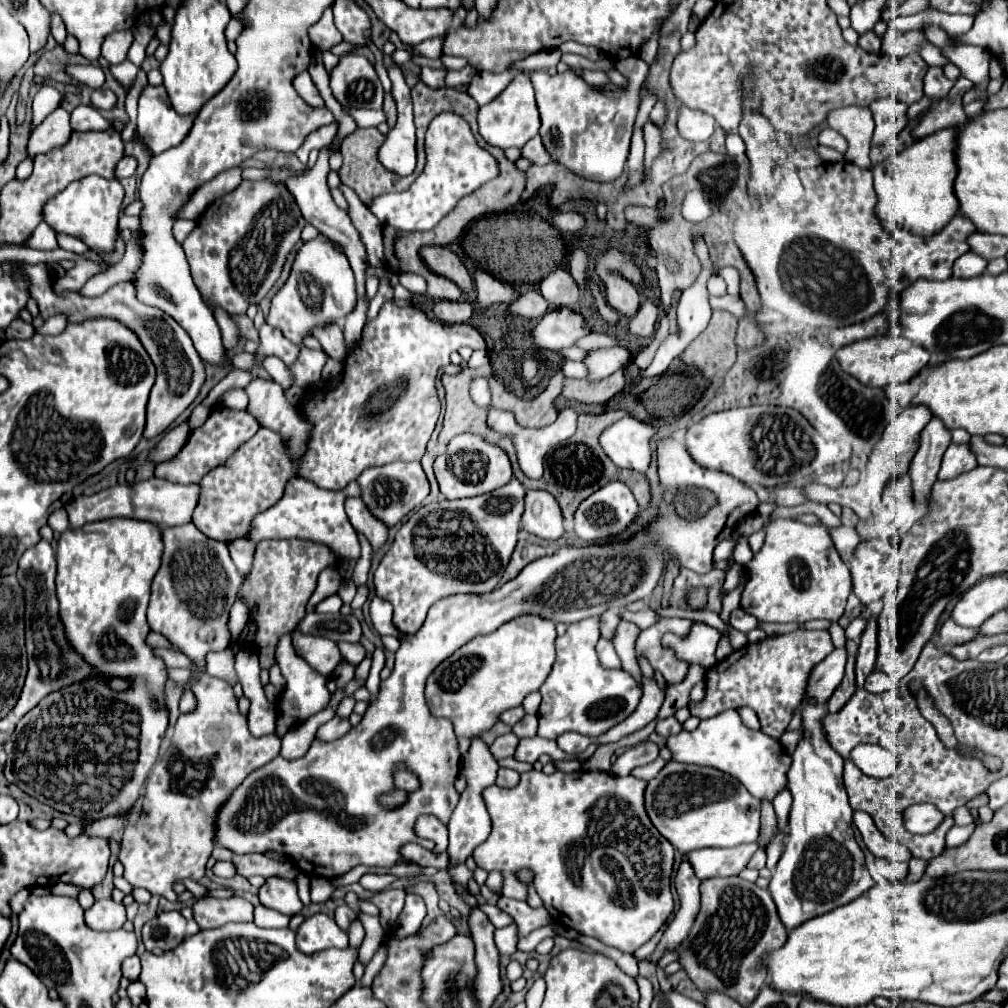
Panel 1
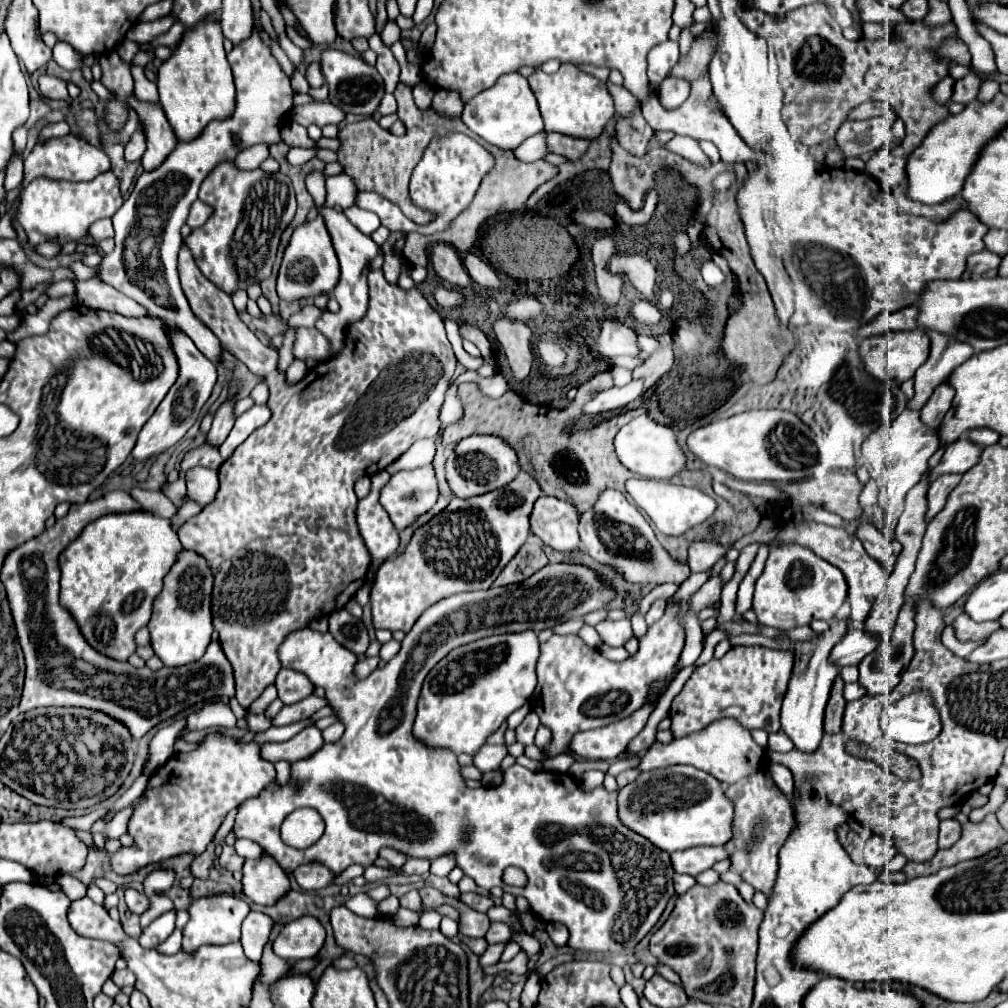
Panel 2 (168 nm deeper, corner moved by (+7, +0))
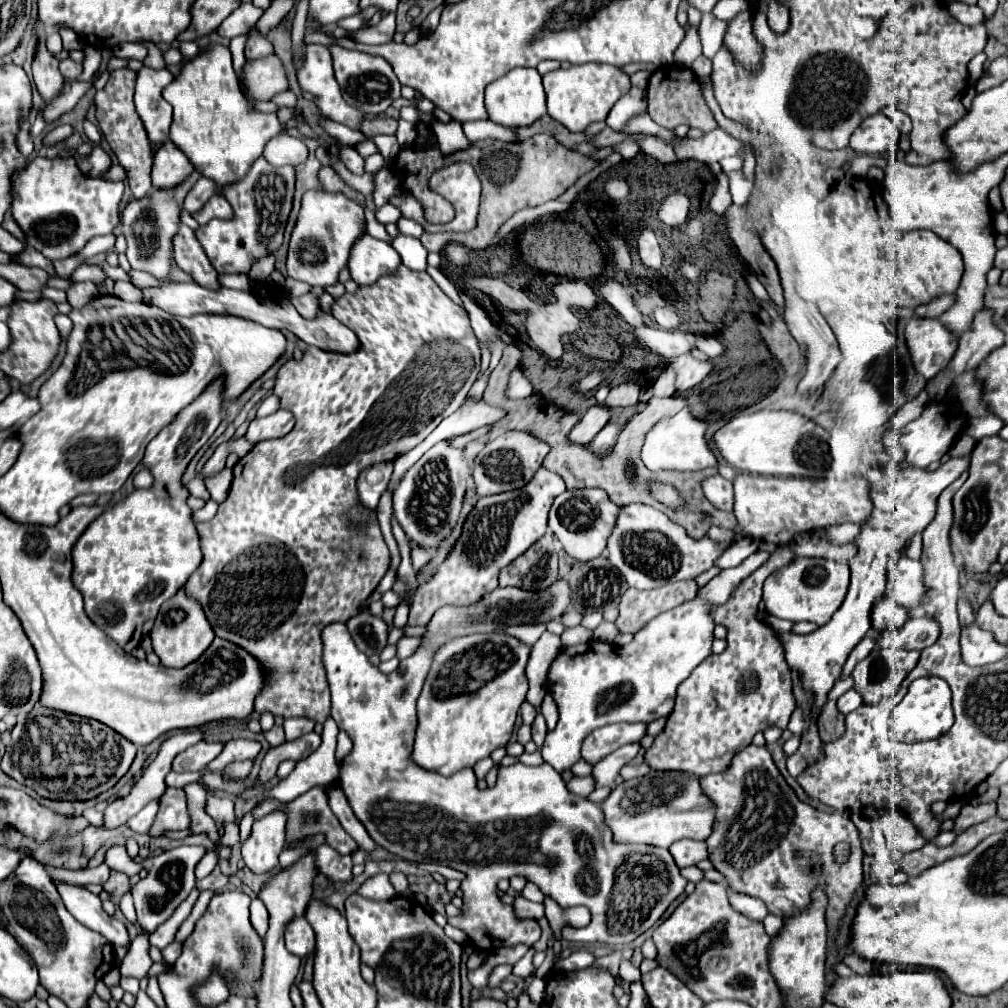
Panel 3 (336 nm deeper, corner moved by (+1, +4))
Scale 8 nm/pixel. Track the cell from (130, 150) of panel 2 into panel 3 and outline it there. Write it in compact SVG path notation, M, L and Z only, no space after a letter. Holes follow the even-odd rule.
M146 66L138 72L136 78L134 104L152 144L162 144L170 132L172 106L162 98L162 90L172 80L174 76L166 68L152 70Z

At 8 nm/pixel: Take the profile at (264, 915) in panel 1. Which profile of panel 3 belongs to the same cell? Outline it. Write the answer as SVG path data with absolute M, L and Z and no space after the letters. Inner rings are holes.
M254 898L252 906L250 906L250 922L256 928L256 934L260 938L264 938L264 934L268 930L268 910L258 898Z

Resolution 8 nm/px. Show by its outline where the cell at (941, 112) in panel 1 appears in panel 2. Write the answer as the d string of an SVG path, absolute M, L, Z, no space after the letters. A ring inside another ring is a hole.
M970 72L968 76L956 80L952 100L954 100L954 102L964 102L964 104L976 100L978 90L980 90L980 84L982 84L982 78L980 78L978 74L974 74L974 72Z

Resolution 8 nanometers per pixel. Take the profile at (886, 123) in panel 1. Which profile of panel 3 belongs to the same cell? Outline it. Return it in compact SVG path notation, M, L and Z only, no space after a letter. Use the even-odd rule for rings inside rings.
M884 114L868 116L850 136L850 148L868 154L896 154L898 152L898 128Z

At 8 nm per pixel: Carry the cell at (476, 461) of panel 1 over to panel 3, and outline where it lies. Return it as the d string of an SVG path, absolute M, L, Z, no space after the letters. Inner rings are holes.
M510 430L488 440L484 450L472 462L472 478L476 484L476 494L490 496L490 494L500 494L500 492L522 488L534 476L534 472L542 466L542 460L548 454L548 450L550 450L548 444L540 442L538 438L526 432Z

